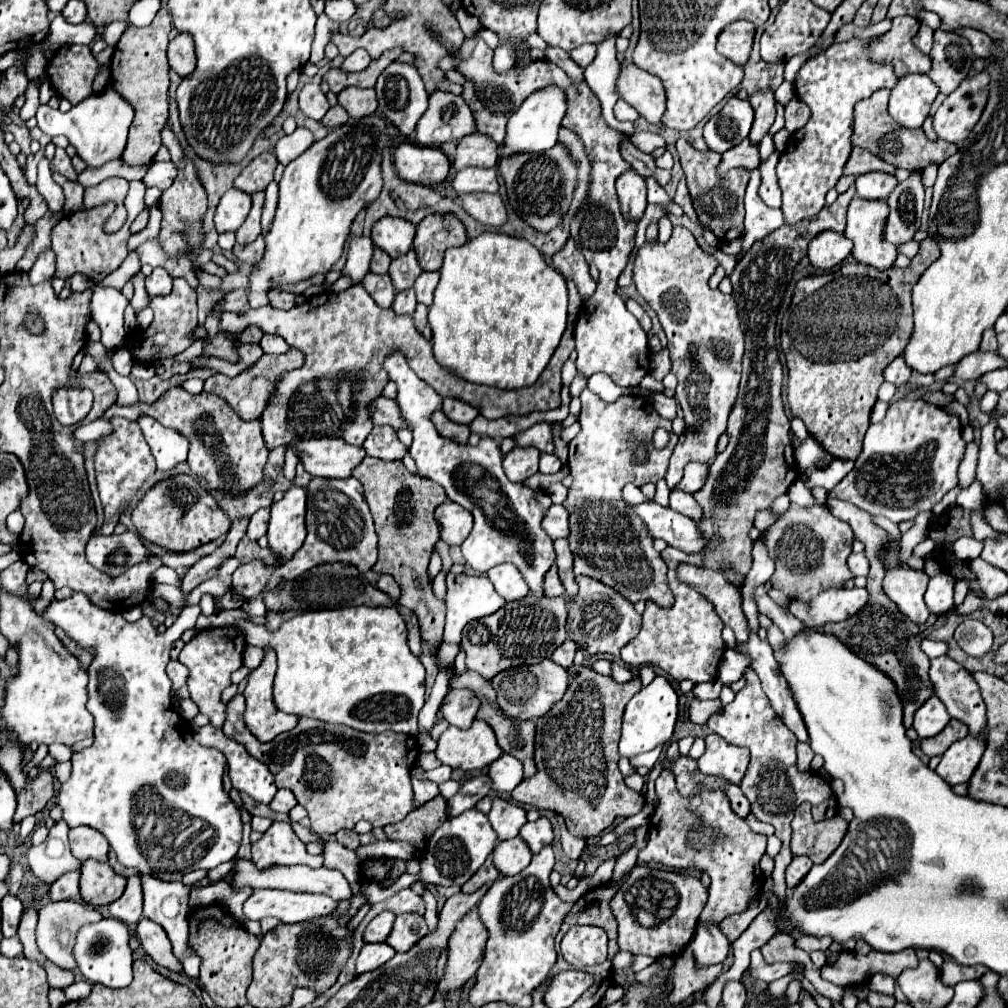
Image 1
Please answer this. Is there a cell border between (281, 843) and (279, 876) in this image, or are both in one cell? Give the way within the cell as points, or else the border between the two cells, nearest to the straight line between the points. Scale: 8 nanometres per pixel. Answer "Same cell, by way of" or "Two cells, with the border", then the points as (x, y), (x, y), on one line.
Two cells, with the border (251, 860), (256, 864), (256, 867), (259, 870), (269, 869), (270, 867), (275, 866), (308, 866), (312, 869), (319, 869), (323, 866)

